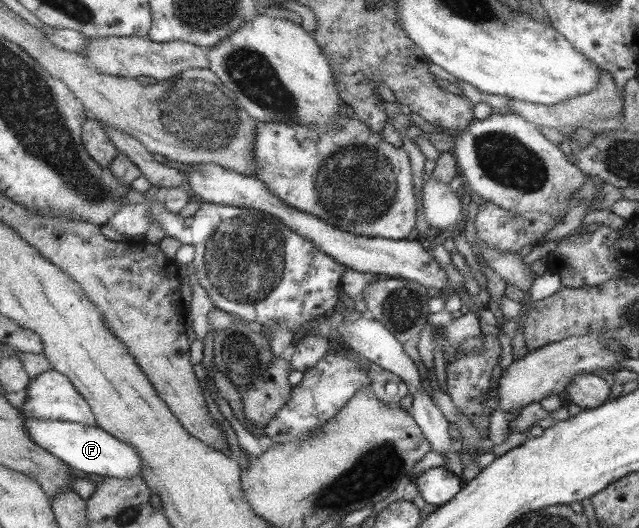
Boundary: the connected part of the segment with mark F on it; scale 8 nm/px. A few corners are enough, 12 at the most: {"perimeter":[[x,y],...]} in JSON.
{"perimeter":[[26,416],[38,447],[85,474],[138,475],[138,454],[98,426]]}

